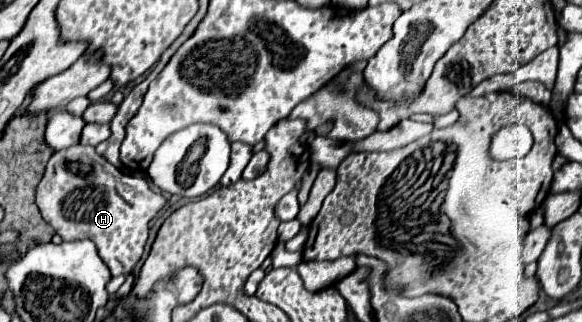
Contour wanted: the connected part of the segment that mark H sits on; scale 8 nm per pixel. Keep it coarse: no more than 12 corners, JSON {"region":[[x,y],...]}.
{"region":[[83,147],[55,151],[37,207],[91,239],[111,275],[141,259],[165,205]]}

